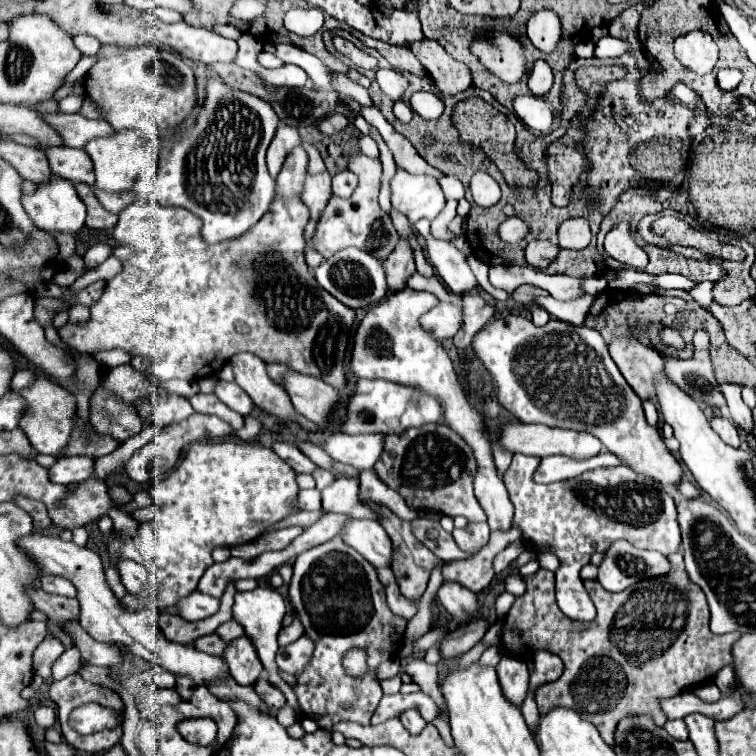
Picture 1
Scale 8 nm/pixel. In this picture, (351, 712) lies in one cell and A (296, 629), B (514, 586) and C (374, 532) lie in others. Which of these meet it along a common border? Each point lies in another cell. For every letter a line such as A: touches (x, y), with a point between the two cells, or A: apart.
A: touches (300, 620)
B: apart
C: touches (357, 552)

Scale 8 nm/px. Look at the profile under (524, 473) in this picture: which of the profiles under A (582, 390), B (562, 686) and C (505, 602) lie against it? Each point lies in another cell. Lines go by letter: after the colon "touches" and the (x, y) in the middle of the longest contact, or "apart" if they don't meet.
A: touches (646, 476)
B: touches (565, 613)
C: apart

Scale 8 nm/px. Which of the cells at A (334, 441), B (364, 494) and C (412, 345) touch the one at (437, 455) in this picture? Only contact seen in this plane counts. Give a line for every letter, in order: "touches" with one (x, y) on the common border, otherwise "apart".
A: touches (382, 452)
B: touches (395, 491)
C: touches (476, 468)

